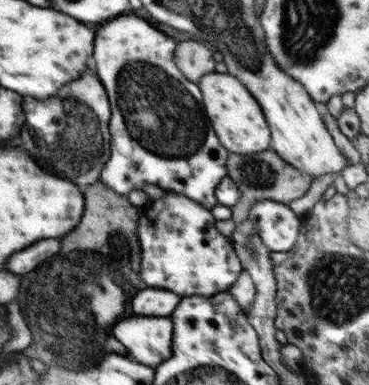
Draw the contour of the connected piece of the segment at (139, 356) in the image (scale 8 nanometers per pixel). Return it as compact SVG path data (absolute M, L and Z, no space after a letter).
M133 314L115 325L114 336L137 363L157 367L172 354L173 322L170 316Z

